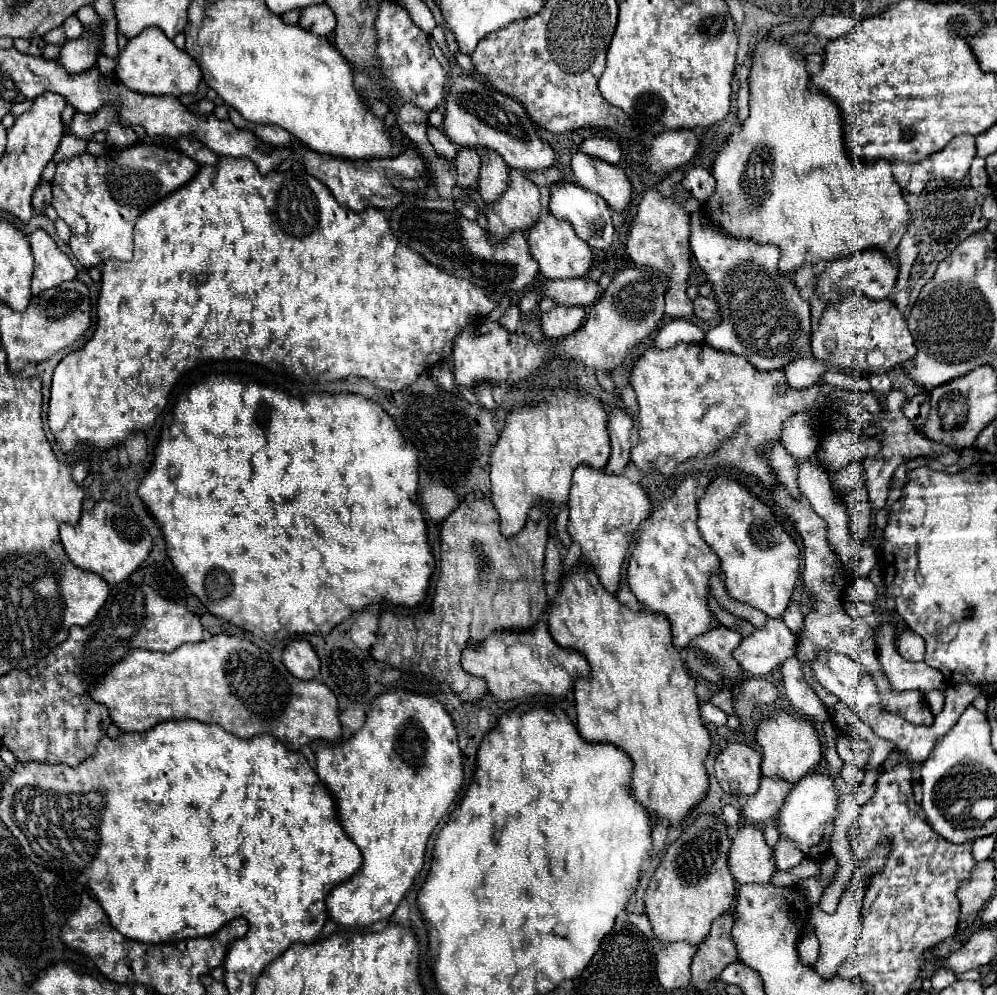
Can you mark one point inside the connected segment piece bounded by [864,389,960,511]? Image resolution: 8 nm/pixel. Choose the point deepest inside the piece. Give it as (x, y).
(900, 441)

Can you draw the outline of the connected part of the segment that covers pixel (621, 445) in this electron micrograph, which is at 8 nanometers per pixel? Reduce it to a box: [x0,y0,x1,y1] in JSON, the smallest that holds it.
[604,409,632,475]

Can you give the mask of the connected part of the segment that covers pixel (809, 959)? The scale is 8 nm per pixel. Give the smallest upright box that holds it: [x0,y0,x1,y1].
[798,933,819,966]

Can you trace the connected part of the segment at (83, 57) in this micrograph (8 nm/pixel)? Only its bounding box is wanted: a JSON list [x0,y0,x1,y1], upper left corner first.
[58,33,98,73]

